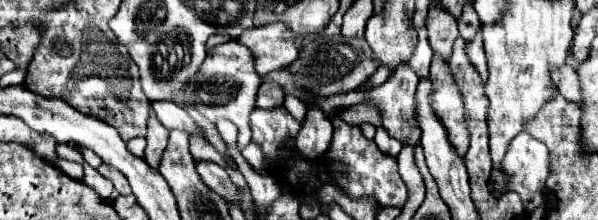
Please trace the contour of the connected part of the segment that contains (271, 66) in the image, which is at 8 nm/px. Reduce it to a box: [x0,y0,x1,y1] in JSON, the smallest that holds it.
[236,23,298,77]

